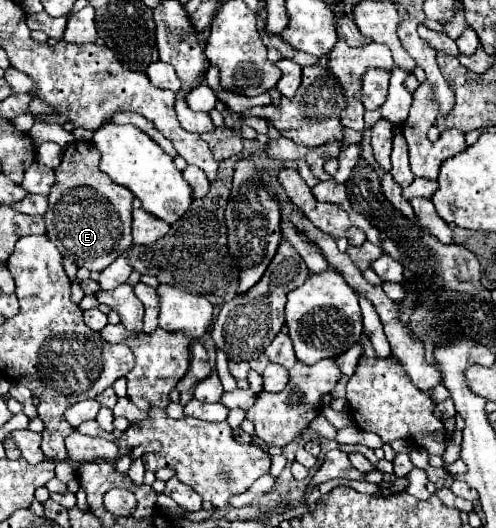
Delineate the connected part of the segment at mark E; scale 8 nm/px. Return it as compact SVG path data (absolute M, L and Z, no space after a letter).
M73 141L63 149L55 183L49 193L49 211L45 213L47 237L65 259L89 271L103 271L125 253L131 243L131 203L133 193L111 181L99 169L99 151L91 141Z

